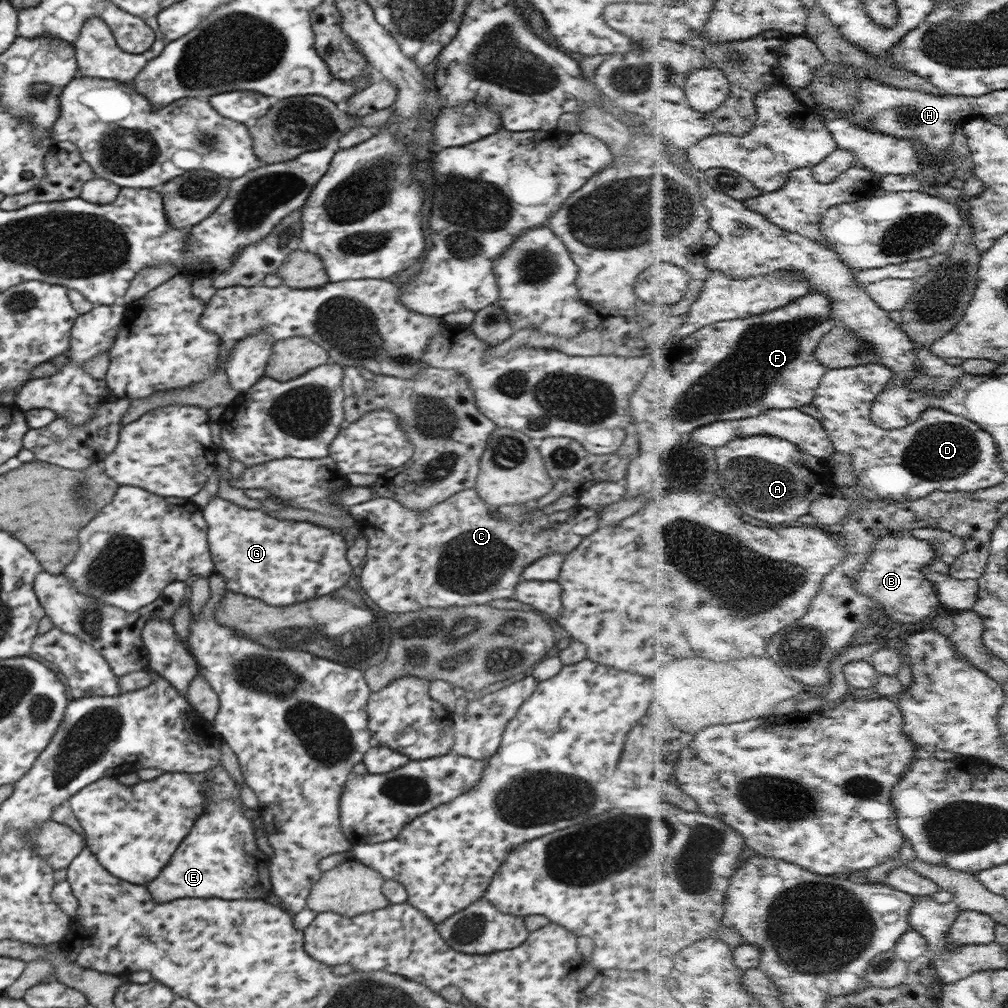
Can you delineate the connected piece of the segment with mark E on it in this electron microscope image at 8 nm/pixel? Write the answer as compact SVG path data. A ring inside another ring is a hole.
M220 764L202 774L208 784L204 792L204 811L195 819L167 864L145 888L155 902L179 898L265 900L272 893L268 873L270 858L257 849L253 825L242 813L245 806L239 798L241 783L232 780Z

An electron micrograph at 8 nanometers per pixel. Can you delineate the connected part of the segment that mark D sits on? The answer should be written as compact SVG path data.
M879 362L859 365L851 368L828 369L824 374L818 395L813 406L824 417L826 431L834 442L836 452L853 457L853 470L858 478L858 485L878 498L891 501L925 499L932 492L961 491L975 492L1001 484L1006 469L1002 465L1000 448L994 436L982 426L967 417L957 416L943 409L931 408L923 412L921 418L905 428L886 429L874 423L872 408L874 402L894 379L894 372Z

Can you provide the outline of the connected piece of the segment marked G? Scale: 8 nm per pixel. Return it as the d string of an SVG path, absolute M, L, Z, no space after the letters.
M217 496L200 508L206 522L206 539L214 572L224 578L229 591L262 600L271 607L287 607L337 590L352 574L346 559L347 544L339 533L308 521L280 520L258 509L245 509Z

